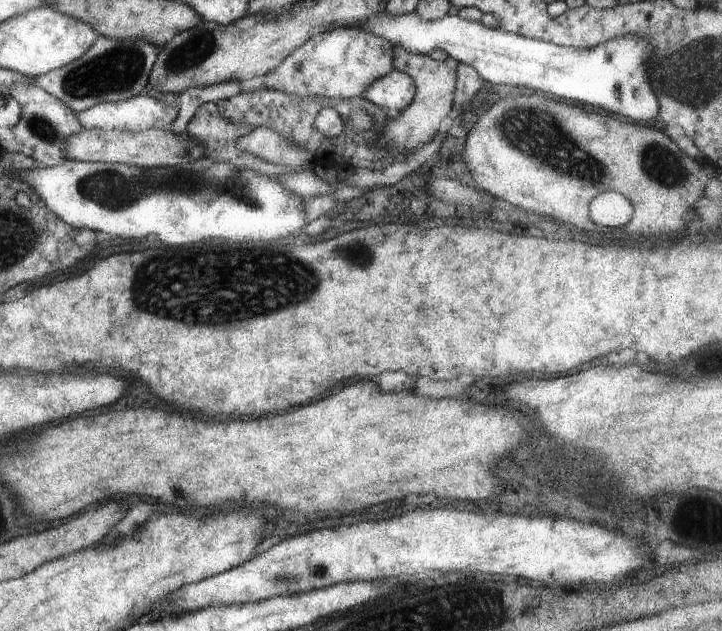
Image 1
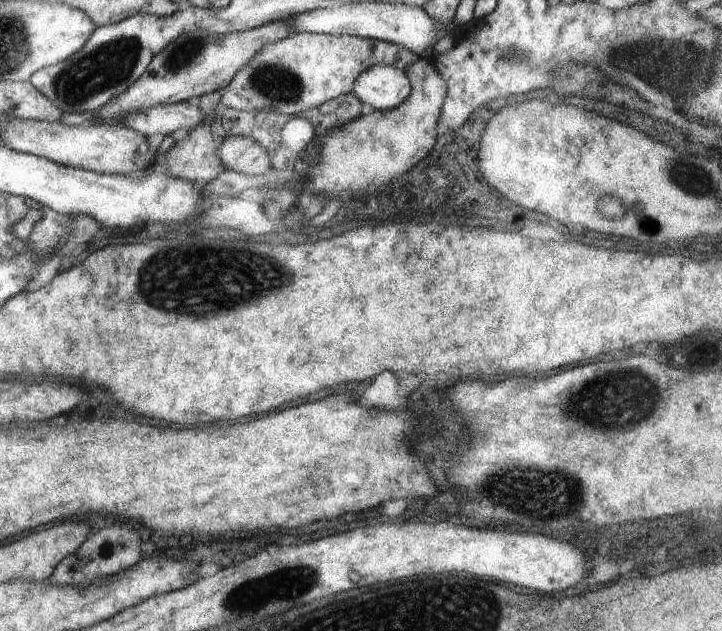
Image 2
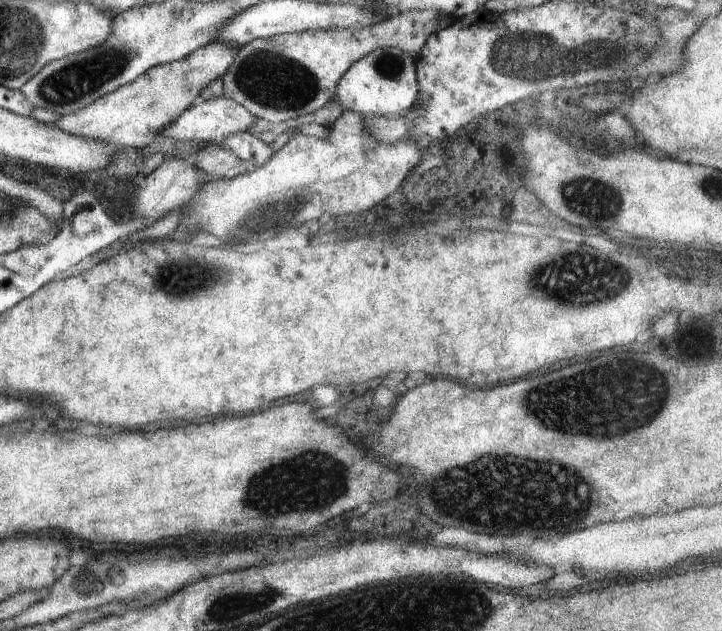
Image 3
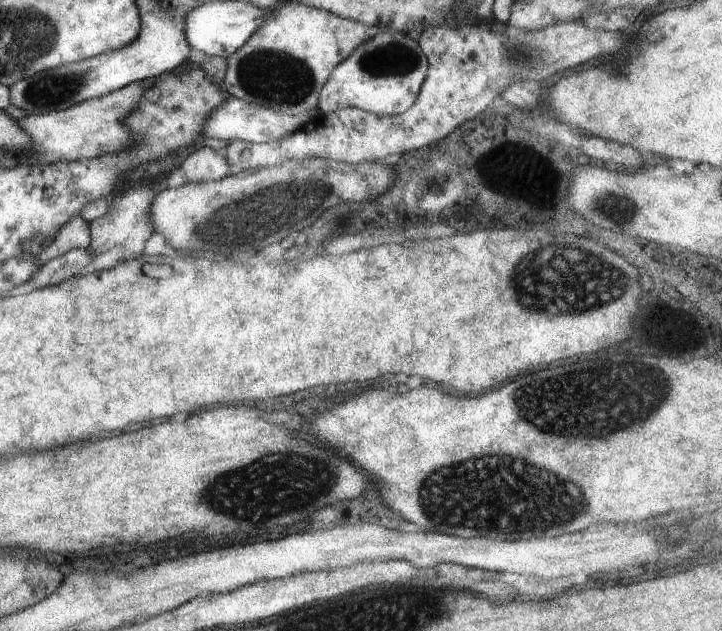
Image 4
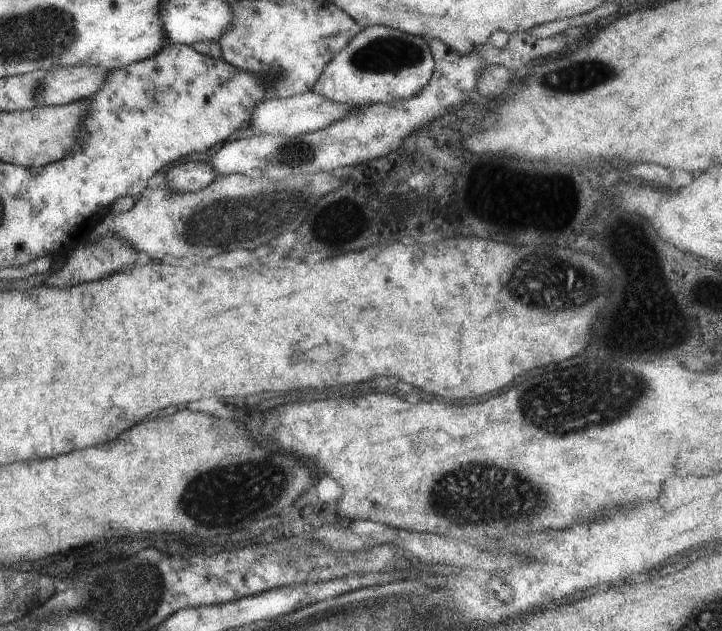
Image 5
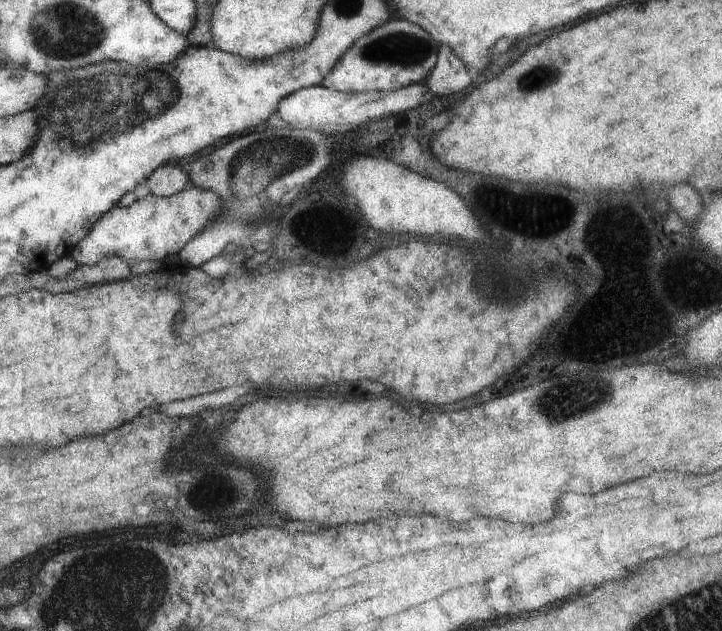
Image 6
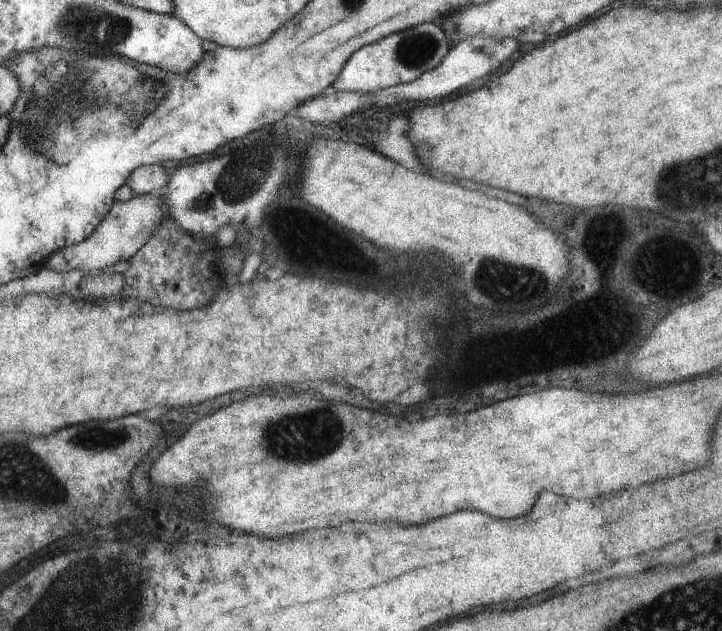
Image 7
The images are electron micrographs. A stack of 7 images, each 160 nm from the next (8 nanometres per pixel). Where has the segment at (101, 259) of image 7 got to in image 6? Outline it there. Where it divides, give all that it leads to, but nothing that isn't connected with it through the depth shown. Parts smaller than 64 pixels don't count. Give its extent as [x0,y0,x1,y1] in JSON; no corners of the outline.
[67,186,222,265]

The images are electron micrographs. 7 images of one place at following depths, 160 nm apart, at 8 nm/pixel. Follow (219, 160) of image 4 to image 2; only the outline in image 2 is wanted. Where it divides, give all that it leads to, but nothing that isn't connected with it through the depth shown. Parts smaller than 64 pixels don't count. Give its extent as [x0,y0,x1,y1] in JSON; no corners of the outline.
[216,136,271,176]

